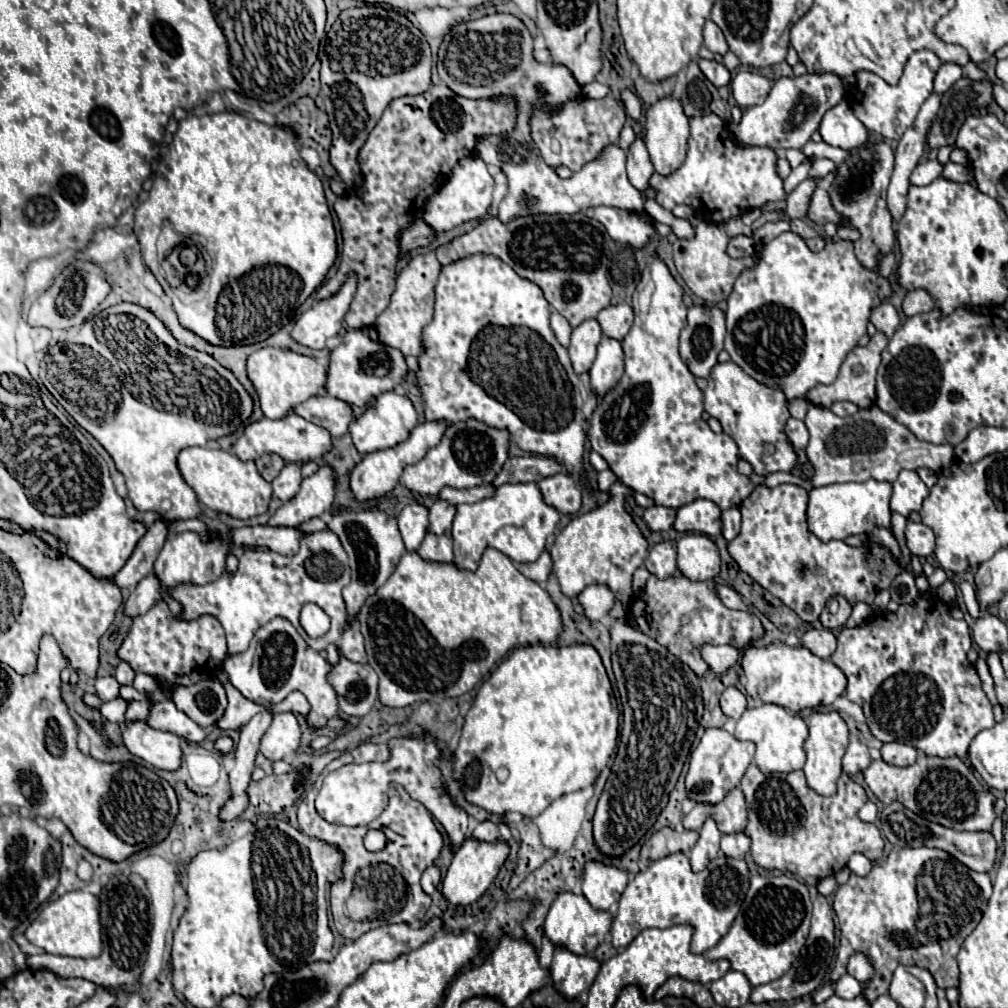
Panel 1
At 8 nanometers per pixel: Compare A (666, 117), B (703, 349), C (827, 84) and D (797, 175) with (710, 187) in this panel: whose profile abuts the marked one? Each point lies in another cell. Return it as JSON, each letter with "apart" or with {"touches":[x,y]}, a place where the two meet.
{"A":{"touches":[685,155]},"B":"apart","C":{"touches":[749,145]},"D":{"touches":[783,187]}}

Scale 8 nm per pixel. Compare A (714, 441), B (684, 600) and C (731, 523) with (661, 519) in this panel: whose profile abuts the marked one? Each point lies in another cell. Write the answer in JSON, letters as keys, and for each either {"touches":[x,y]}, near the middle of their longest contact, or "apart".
{"A":{"touches":[666,506]},"B":"apart","C":"apart"}

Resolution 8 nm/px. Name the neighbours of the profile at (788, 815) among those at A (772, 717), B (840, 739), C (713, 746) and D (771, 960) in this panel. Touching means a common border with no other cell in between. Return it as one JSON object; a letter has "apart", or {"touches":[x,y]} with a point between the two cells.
{"A":{"touches":[774,772]},"B":{"touches":[815,790]},"C":{"touches":[743,773]},"D":{"touches":[794,876]}}

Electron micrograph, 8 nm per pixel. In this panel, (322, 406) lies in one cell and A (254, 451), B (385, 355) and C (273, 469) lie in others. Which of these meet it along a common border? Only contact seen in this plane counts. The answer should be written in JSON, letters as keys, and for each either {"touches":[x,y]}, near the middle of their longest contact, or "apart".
{"A":{"touches":[312,422]},"B":{"touches":[336,398]},"C":"apart"}

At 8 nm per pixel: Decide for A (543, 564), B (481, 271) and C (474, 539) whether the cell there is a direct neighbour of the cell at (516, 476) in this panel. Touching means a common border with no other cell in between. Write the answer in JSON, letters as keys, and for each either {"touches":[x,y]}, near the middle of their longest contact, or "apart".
{"A":"apart","B":{"touches":[543,455]},"C":{"touches":[517,482]}}

